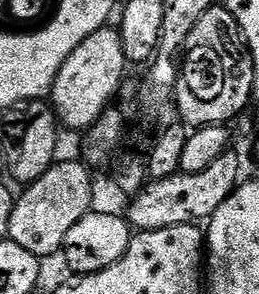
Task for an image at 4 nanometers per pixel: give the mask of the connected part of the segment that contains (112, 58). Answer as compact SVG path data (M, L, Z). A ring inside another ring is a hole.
M116 27L100 28L86 38L67 58L67 62L63 62L51 89L51 103L60 127L70 128L73 132L92 129L105 109L114 103L113 95L121 88L125 68L124 46Z

